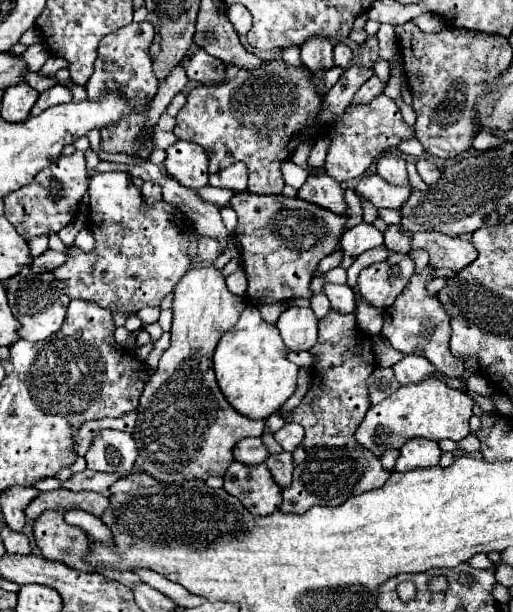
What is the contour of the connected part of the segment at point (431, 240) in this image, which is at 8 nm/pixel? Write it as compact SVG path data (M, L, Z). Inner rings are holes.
M416 232L412 236L412 250L424 248L430 254L430 264L434 268L462 270L472 264L478 256L472 242L462 238L452 238L440 232Z

